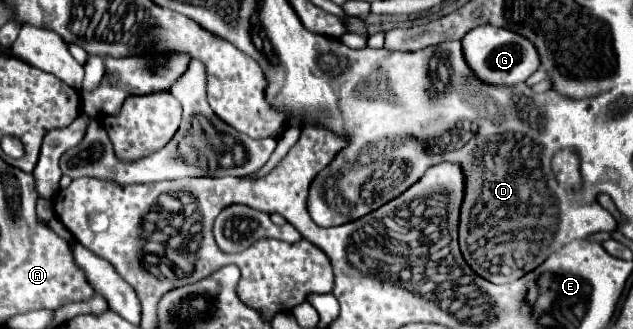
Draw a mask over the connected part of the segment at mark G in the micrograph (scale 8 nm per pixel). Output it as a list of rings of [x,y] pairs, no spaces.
[[[480,26],[480,28],[470,30],[462,38],[462,52],[464,52],[466,64],[470,66],[470,70],[474,70],[474,76],[478,76],[478,80],[492,84],[492,86],[520,84],[530,74],[534,74],[540,66],[538,52],[526,38],[522,38],[516,32],[494,28],[494,26]]]

